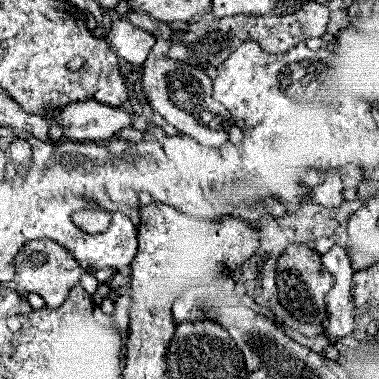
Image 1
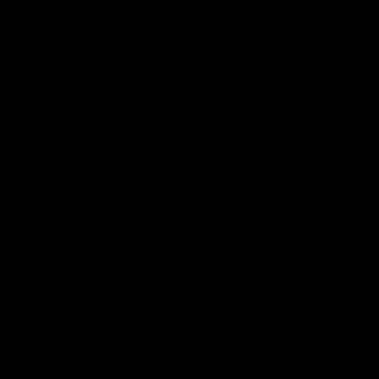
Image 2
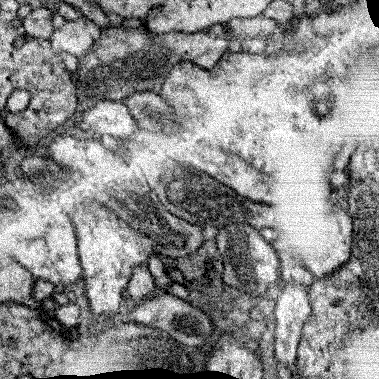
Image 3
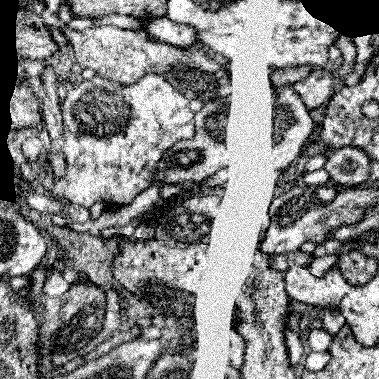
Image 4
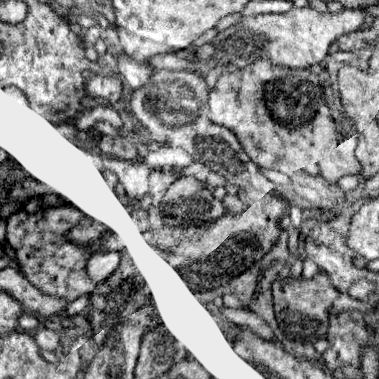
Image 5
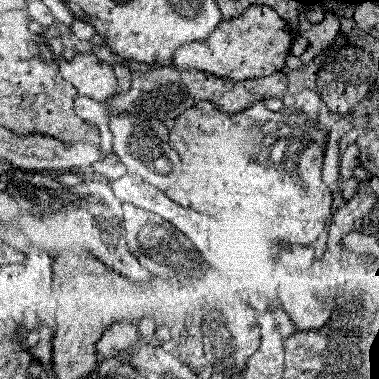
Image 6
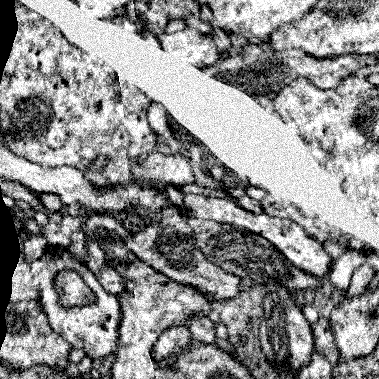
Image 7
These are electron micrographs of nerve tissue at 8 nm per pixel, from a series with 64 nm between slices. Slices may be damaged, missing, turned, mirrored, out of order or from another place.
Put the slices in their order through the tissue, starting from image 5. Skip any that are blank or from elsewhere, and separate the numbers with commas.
5, 4, 1, 6, 7, 3

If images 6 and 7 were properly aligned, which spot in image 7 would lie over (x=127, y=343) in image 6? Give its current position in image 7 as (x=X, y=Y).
(x=185, y=349)

